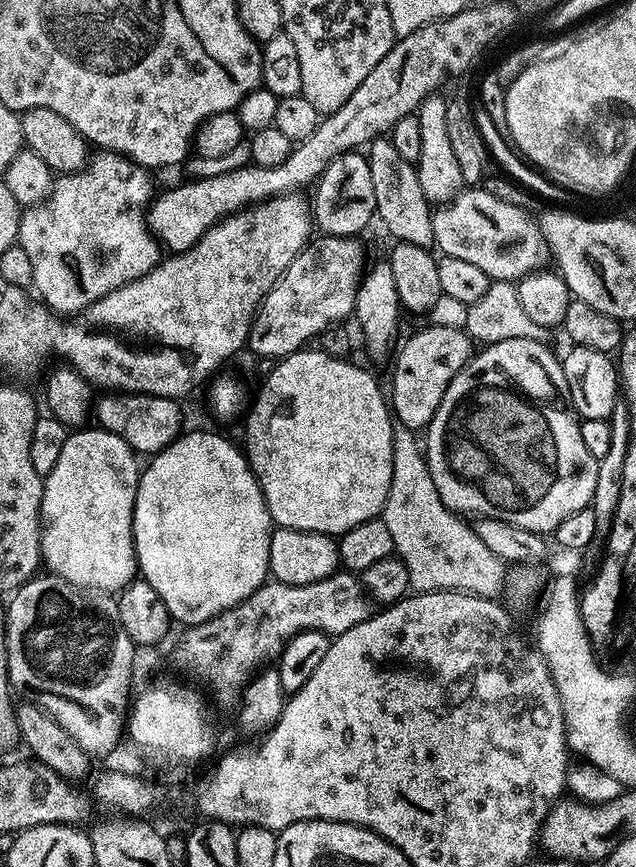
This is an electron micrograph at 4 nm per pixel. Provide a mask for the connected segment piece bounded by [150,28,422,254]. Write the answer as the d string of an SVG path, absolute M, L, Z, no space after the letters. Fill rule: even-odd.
M421 28L414 30L412 36L399 37L386 54L382 72L380 68L370 70L362 86L358 86L358 90L351 98L338 111L325 115L314 130L314 134L310 134L310 138L299 141L282 165L276 168L259 166L236 168L233 172L224 172L221 176L208 176L205 180L194 181L193 184L180 184L160 197L157 195L156 205L154 200L150 208L150 226L157 232L163 247L172 254L193 248L204 237L205 232L217 222L241 211L253 202L304 186L300 184L314 179L315 176L316 179L321 177L336 155L357 149L358 144L367 145L381 134L392 132L397 124L393 122L390 112L382 112L382 110L390 110L390 104L378 104L378 102L382 102L382 88L385 93L390 91L390 74L400 74L398 69L402 58L410 58L412 54L416 58L416 46L422 46ZM381 76L383 76L382 88L379 83L376 85L376 79L380 80Z

